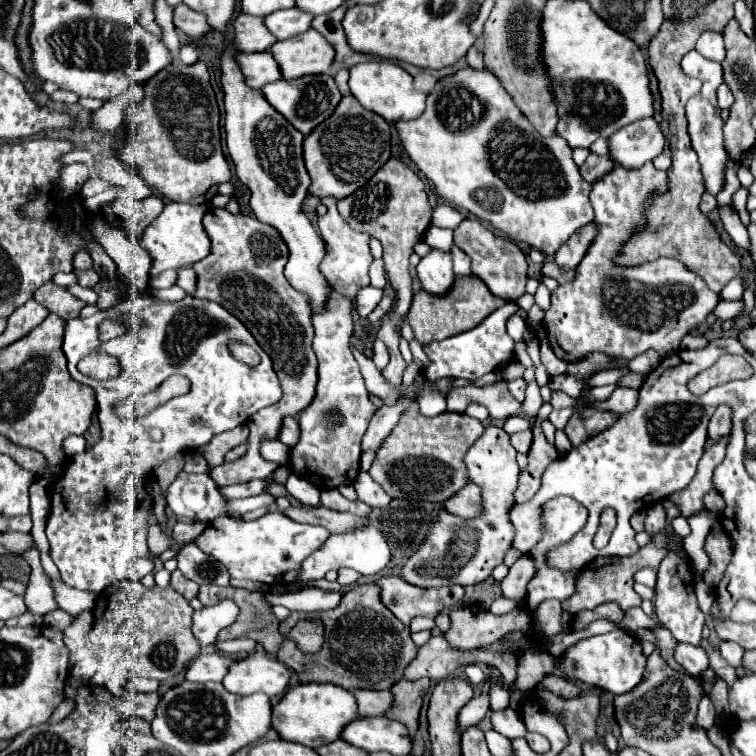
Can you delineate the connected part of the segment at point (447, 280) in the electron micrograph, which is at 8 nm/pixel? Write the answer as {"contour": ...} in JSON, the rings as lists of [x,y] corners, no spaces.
{"contour":[[[432,248],[416,266],[418,280],[422,288],[430,294],[444,294],[452,286],[454,272],[452,272],[452,258],[448,252]]]}

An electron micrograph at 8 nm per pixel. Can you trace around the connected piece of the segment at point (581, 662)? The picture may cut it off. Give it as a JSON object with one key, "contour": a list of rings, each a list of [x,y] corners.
{"contour":[[[612,630],[608,634],[580,640],[578,644],[570,646],[560,658],[554,658],[554,664],[570,680],[580,680],[612,694],[624,694],[630,692],[642,680],[646,656],[642,654],[642,646],[634,636],[620,630]]]}

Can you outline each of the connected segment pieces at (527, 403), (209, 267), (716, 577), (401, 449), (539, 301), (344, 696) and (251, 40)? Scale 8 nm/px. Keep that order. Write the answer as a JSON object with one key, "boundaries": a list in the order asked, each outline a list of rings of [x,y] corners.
{"boundaries":[[[[534,379],[526,387],[525,399],[522,403],[522,409],[530,420],[536,421],[537,414],[540,407],[542,406],[542,403],[543,399],[540,395],[540,389],[536,380]]],[[[210,208],[204,216],[204,228],[212,240],[212,252],[192,266],[198,274],[194,298],[214,300],[238,320],[242,320],[242,324],[252,332],[260,348],[272,358],[274,372],[280,378],[284,394],[276,404],[258,410],[251,417],[248,452],[242,458],[234,462],[224,462],[220,466],[210,466],[200,452],[188,452],[184,472],[204,472],[212,476],[216,484],[266,480],[278,468],[278,464],[268,462],[260,456],[260,436],[276,438],[276,432],[280,430],[280,420],[284,416],[298,416],[298,412],[304,410],[314,396],[318,364],[312,352],[312,314],[308,308],[308,300],[304,300],[300,292],[294,292],[294,288],[282,274],[288,260],[288,250],[274,228],[260,224],[252,216],[230,214],[224,208]]],[[[712,530],[706,538],[706,554],[710,558],[710,566],[704,572],[704,580],[710,588],[714,588],[720,582],[720,576],[724,568],[728,566],[728,560],[732,556],[730,538],[722,530]]],[[[412,404],[380,446],[370,476],[390,498],[446,502],[468,484],[464,454],[482,432],[484,426],[476,418],[458,412],[442,412],[426,418],[418,412],[418,404]]],[[[540,283],[534,295],[535,304],[537,304],[542,310],[548,310],[551,304],[550,297],[551,291]]],[[[298,684],[290,688],[272,708],[272,728],[278,732],[278,736],[286,742],[300,742],[310,748],[338,740],[344,724],[354,718],[358,718],[354,696],[348,690],[332,684]]],[[[240,14],[234,20],[234,48],[240,52],[264,52],[276,38],[264,28],[262,18]]]]}

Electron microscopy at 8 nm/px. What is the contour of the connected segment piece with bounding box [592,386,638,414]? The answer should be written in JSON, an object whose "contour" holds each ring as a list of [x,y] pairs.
{"contour":[[[620,386],[620,388],[614,390],[614,394],[608,400],[594,402],[592,406],[594,408],[604,408],[604,410],[614,410],[614,412],[622,412],[624,414],[624,412],[632,410],[636,404],[638,404],[638,390]]]}

